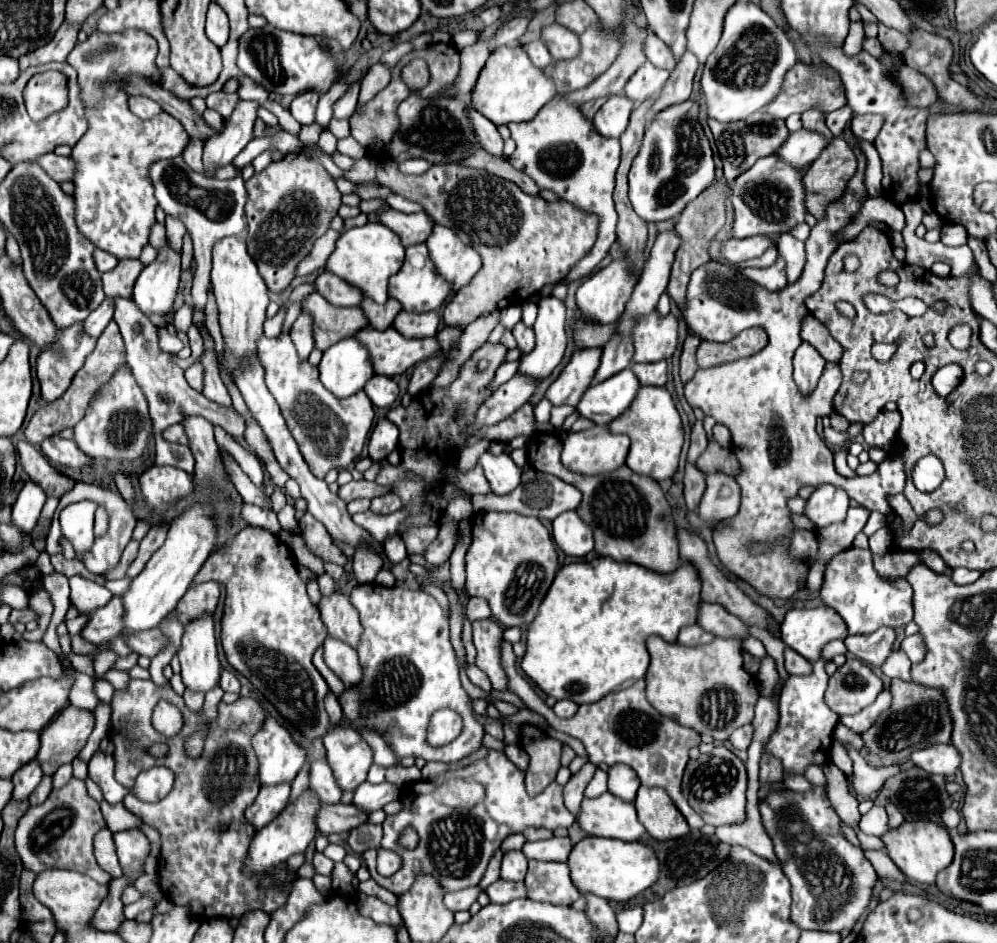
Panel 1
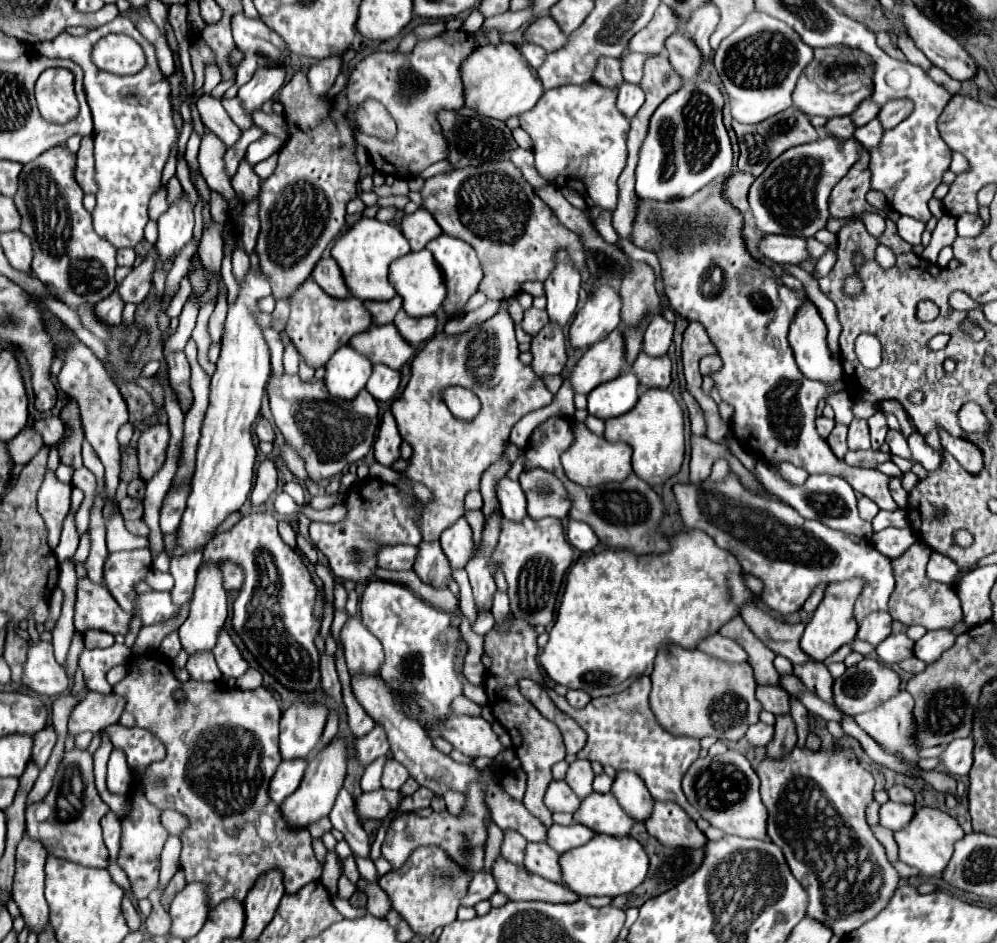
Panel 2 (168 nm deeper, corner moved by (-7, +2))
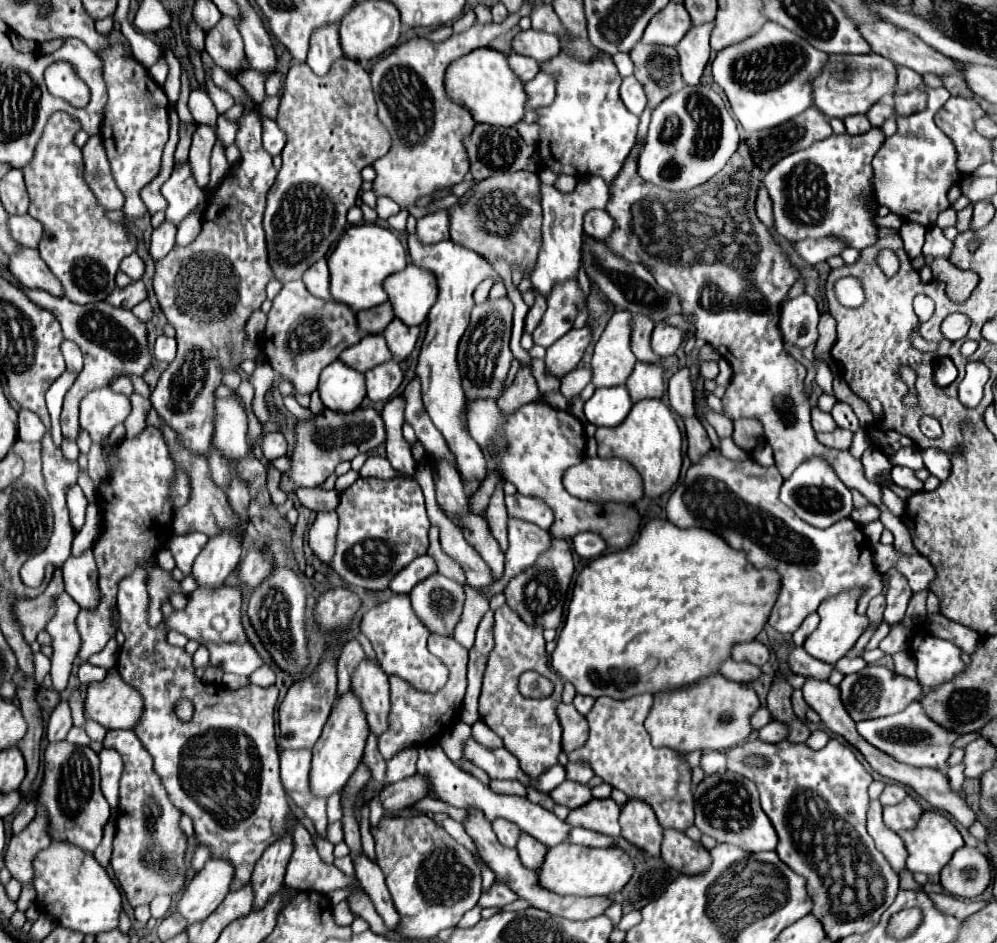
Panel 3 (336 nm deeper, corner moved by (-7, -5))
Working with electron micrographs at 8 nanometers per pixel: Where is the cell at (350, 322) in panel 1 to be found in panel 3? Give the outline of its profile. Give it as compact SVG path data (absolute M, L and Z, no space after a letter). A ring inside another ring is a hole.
M293 281L285 283L283 289L273 299L263 339L263 353L271 363L271 367L295 385L295 391L313 393L317 389L321 371L329 363L339 359L339 355L347 347L359 341L361 331L357 327L357 317L345 303L317 299L307 291L303 281ZM293 337L297 337L299 341L297 351L291 349L295 345Z

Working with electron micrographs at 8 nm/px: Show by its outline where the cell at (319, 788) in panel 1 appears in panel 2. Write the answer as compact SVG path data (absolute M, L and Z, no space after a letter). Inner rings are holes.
M345 788L339 792L337 802L335 802L329 818L333 822L333 828L337 828L345 836L349 848L353 850L353 856L355 858L361 858L361 856L369 858L369 854L371 854L369 836L363 830L361 820L355 812L355 802L353 802L351 794Z

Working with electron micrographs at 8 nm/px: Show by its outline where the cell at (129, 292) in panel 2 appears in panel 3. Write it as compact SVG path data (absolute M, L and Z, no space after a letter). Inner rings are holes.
M163 223L159 229L153 231L153 239L151 239L151 249L149 255L153 259L153 263L161 261L175 245L175 233L177 229L171 223Z

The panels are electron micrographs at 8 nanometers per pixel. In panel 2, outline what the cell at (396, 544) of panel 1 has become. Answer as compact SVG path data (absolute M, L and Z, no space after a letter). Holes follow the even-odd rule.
M379 478L357 480L345 494L345 508L345 520L335 524L311 522L309 526L313 544L325 554L337 578L355 582L367 580L375 574L371 572L371 566L377 564L377 548L397 544L417 546L421 542L421 532L417 528L417 504L389 482Z

